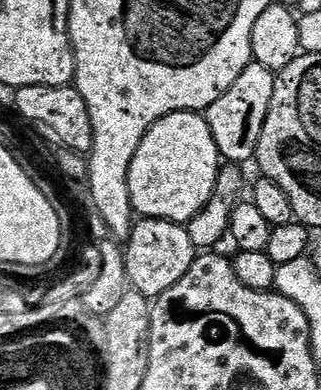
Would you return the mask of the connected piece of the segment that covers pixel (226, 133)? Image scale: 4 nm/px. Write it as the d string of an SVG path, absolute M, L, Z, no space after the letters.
M251 61L240 76L236 76L236 84L204 111L204 117L212 136L216 140L219 155L227 163L243 164L258 153L260 136L264 132L264 124L268 116L268 108L274 95L275 71L261 66L259 62Z

